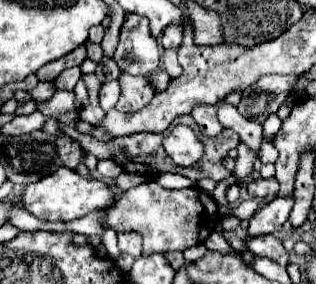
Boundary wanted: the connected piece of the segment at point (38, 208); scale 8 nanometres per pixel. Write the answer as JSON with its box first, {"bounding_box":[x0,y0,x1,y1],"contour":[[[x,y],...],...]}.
{"bounding_box":[21,166,113,222],"contour":[[[61,166],[55,174],[49,174],[47,178],[41,178],[35,184],[27,184],[23,188],[21,194],[21,204],[27,212],[31,212],[35,218],[43,220],[43,222],[69,222],[75,218],[81,218],[85,214],[89,214],[95,208],[105,208],[113,202],[113,190],[111,186],[107,186],[101,180],[87,180],[83,176],[79,176],[75,170],[69,170],[65,166]]]}

